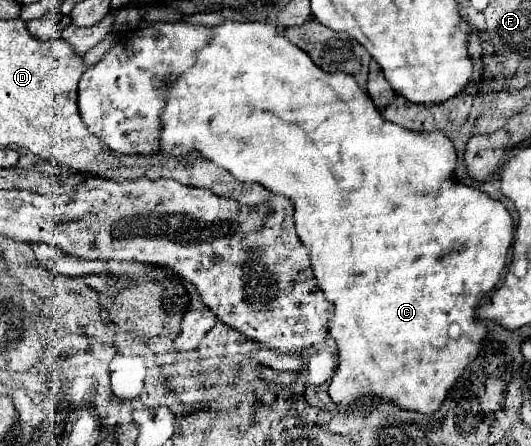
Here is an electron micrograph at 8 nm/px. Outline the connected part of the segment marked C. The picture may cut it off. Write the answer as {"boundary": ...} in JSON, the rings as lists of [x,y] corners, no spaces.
{"boundary":[[[224,21],[222,25],[212,27],[212,33],[214,37],[208,43],[208,47],[200,51],[196,65],[190,67],[184,75],[180,75],[180,79],[168,81],[168,93],[166,93],[168,99],[164,111],[160,149],[164,153],[172,153],[178,157],[198,153],[200,157],[230,171],[238,181],[260,183],[272,193],[280,193],[294,203],[296,231],[302,243],[310,247],[312,271],[320,283],[320,289],[324,291],[326,299],[334,303],[334,319],[330,323],[330,335],[338,345],[338,367],[332,375],[328,393],[330,399],[336,403],[336,407],[348,409],[366,397],[368,399],[378,397],[382,401],[394,403],[404,411],[414,411],[422,415],[436,413],[442,407],[448,391],[462,377],[464,369],[480,355],[482,341],[488,335],[488,327],[476,321],[476,305],[490,289],[494,289],[494,285],[500,281],[502,269],[506,267],[508,247],[514,237],[514,221],[510,211],[500,201],[490,199],[484,191],[468,187],[466,183],[454,179],[458,155],[452,141],[442,131],[434,131],[432,135],[412,133],[404,131],[396,123],[384,121],[380,111],[368,97],[368,93],[356,85],[350,73],[322,71],[300,47],[290,43],[276,25],[258,21],[256,23]]]}

